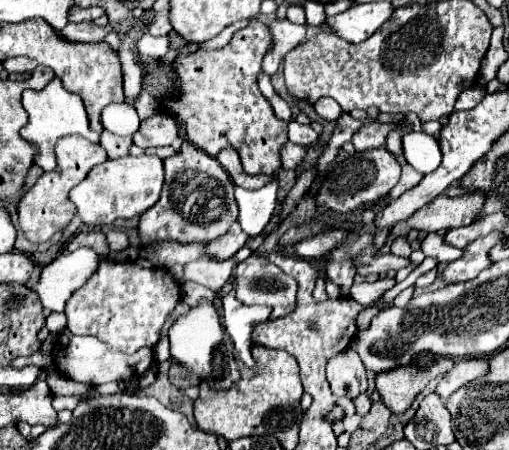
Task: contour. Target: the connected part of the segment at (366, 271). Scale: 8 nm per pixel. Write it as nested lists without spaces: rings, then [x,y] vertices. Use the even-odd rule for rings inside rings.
[[[374,248],[356,260],[358,274],[362,274],[362,276],[380,276],[380,274],[386,274],[388,270],[400,270],[410,264],[412,264],[410,258],[398,258],[394,254],[374,258]]]

